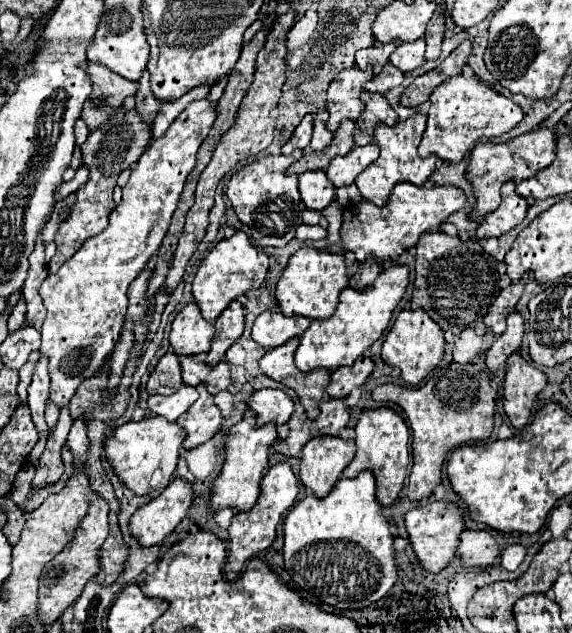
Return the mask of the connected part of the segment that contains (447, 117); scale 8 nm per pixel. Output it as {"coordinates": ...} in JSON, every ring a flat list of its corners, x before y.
{"coordinates":[[450,77,442,85,434,89,430,95,430,111,428,111,428,123,424,137,418,145,418,155,428,157,428,155,438,155,444,161,462,161,472,147,490,137,498,137,506,131,510,131,514,125,518,125,524,117,520,105,510,101,508,97,496,93,490,85,480,81,478,77]]}

